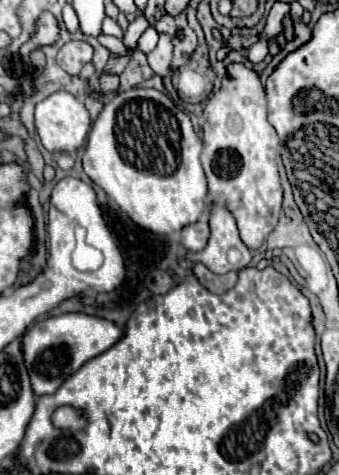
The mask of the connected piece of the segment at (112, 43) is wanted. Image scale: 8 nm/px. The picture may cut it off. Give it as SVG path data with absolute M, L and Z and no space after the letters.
M99 35L98 41L101 45L105 45L111 53L115 53L115 55L127 55L127 53L131 53L131 51L127 51L127 45L125 45L123 39L119 39L119 37Z

